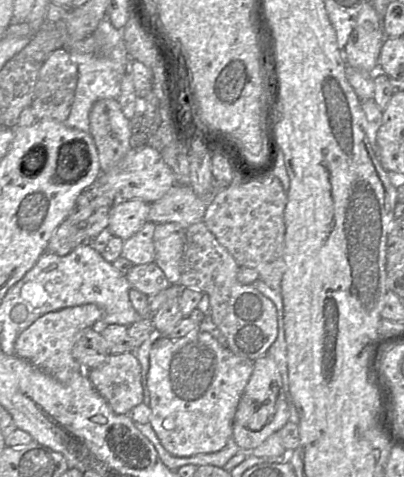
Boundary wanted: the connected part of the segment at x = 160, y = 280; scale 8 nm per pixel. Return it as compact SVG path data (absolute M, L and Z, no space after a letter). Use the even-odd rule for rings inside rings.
M155 262L133 265L125 276L131 288L147 296L155 295L170 285L164 272Z

